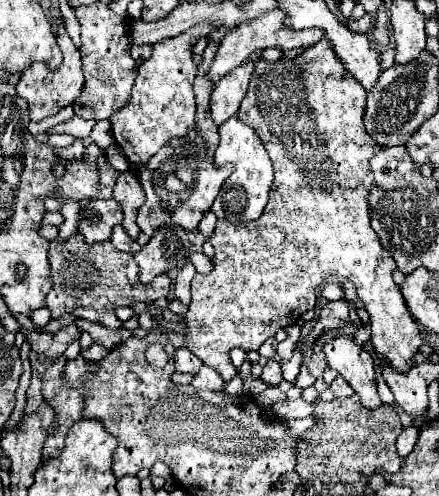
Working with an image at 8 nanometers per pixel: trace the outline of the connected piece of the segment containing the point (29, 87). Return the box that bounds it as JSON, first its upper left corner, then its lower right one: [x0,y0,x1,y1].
[16,27,84,121]

